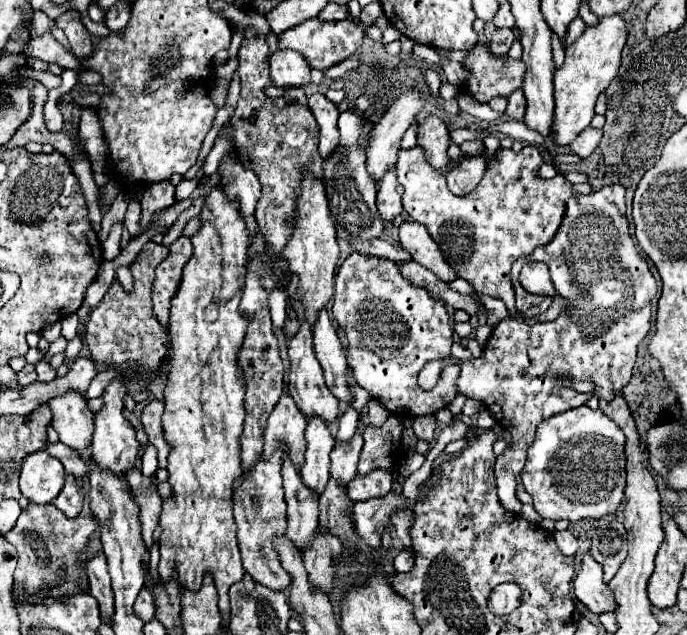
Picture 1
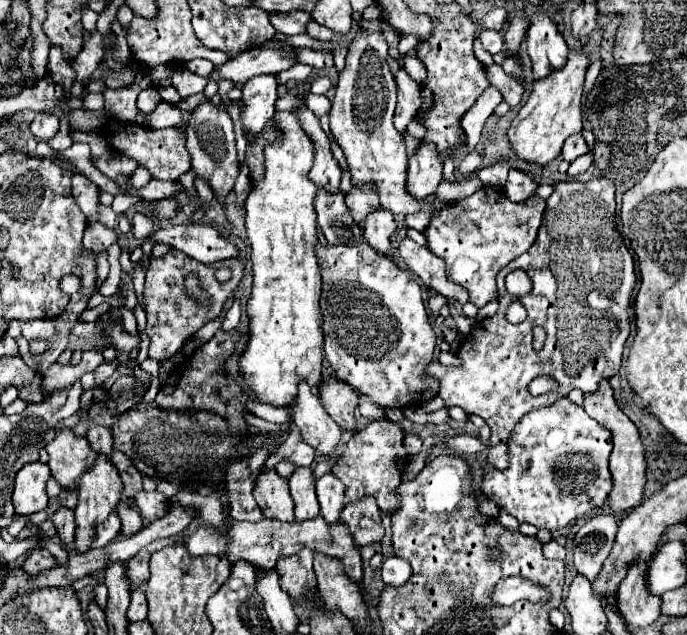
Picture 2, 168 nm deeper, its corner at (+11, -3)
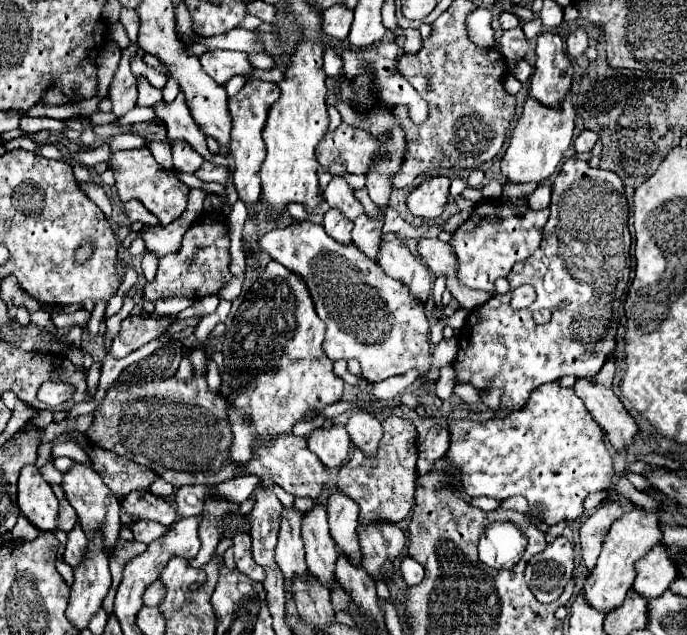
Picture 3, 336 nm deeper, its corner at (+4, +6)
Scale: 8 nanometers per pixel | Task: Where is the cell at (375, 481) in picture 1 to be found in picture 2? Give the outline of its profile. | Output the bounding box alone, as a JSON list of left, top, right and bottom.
[340,496,384,546]

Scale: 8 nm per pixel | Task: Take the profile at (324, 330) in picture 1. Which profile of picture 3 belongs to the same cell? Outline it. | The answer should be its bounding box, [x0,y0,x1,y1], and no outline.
[347,411,383,457]

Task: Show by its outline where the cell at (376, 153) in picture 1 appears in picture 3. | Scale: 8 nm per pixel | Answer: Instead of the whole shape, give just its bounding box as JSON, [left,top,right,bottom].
[351,209,383,261]

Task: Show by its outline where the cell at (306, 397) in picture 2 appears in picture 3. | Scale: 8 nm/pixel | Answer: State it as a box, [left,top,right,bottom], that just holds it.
[307,425,351,469]

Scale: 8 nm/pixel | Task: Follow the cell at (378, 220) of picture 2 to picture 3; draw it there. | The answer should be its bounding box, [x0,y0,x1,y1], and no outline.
[379,233,431,303]

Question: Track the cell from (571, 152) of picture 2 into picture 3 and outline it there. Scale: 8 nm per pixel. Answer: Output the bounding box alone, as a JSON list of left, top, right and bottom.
[575,129,599,153]

